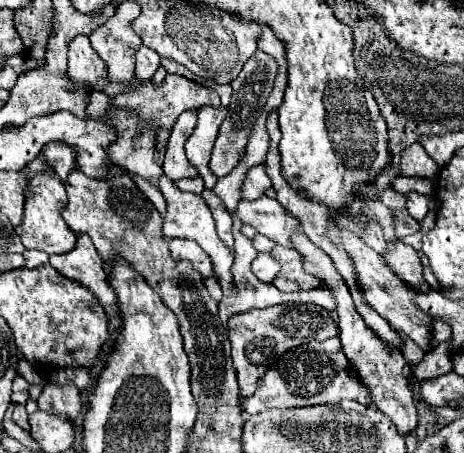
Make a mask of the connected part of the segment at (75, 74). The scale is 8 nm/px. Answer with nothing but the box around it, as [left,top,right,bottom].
[67,35,107,91]

